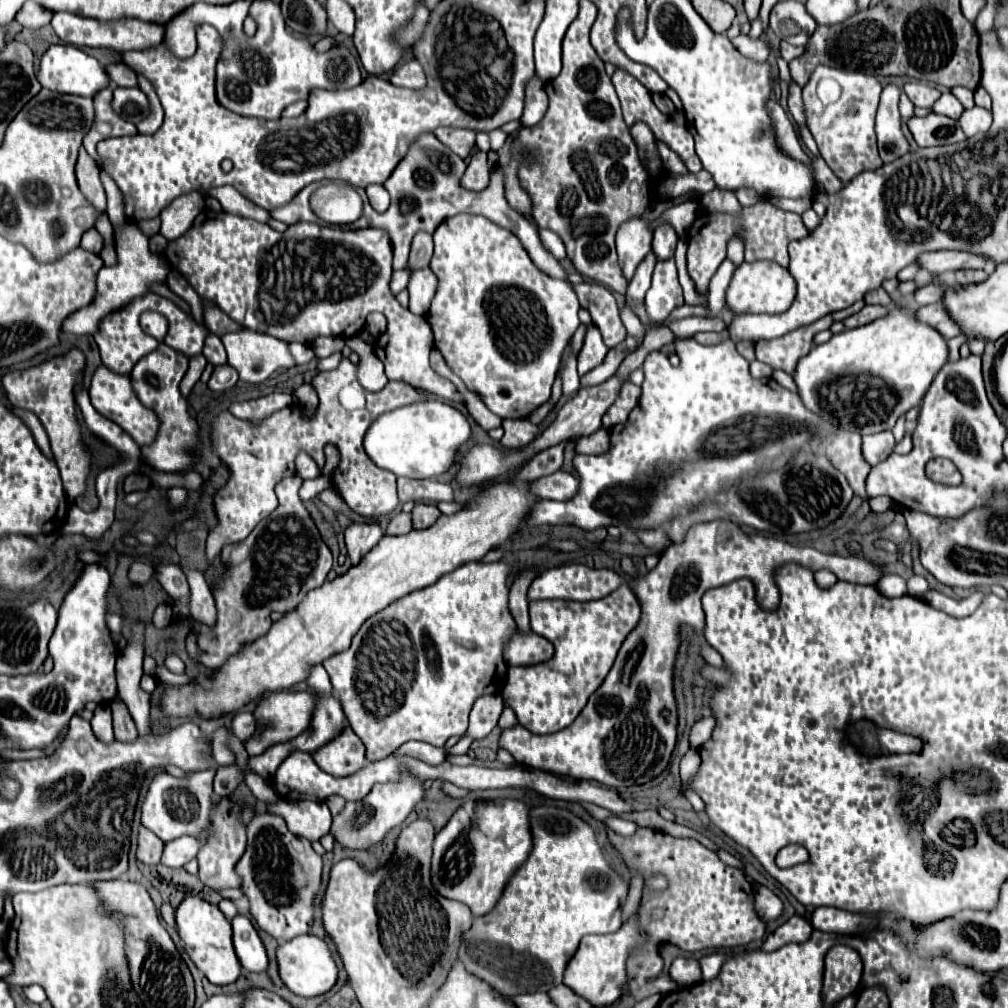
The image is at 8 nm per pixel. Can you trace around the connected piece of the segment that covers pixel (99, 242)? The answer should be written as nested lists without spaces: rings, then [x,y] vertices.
[[[88,229],[84,233],[84,237],[82,237],[82,249],[88,249],[88,251],[92,251],[92,253],[98,255],[102,251],[102,247],[104,247],[102,235],[96,229]]]

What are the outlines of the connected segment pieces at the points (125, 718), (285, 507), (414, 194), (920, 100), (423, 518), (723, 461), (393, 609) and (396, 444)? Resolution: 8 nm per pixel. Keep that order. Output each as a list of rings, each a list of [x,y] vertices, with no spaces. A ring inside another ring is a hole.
[[[112,701],[112,719],[114,719],[114,737],[118,741],[134,741],[138,737],[136,725],[128,713],[128,707],[122,701]]]
[[[296,475],[282,479],[276,485],[278,509],[274,513],[270,513],[264,521],[260,521],[260,525],[256,525],[256,529],[244,541],[222,549],[222,561],[226,563],[226,571],[224,571],[222,579],[216,581],[212,587],[212,595],[214,595],[216,611],[218,611],[216,623],[214,623],[214,627],[208,627],[198,621],[194,621],[190,625],[190,631],[196,633],[196,641],[198,641],[198,649],[200,649],[198,663],[200,665],[204,665],[208,669],[218,669],[230,655],[238,653],[246,643],[268,633],[268,629],[272,625],[268,615],[272,611],[286,613],[286,611],[294,609],[306,597],[308,591],[316,589],[318,585],[322,585],[326,581],[326,575],[332,569],[332,553],[326,547],[326,543],[322,541],[322,537],[310,517],[310,511],[298,497],[300,485],[302,485],[302,479]]]
[[[432,133],[418,137],[410,145],[410,149],[404,155],[404,159],[400,161],[400,165],[396,165],[396,169],[392,171],[392,175],[384,183],[386,191],[390,193],[392,203],[390,203],[388,211],[378,217],[378,221],[384,223],[382,227],[388,231],[388,235],[416,235],[418,231],[434,233],[436,227],[444,219],[454,217],[458,213],[478,213],[478,215],[484,215],[502,227],[510,229],[520,239],[524,249],[528,251],[528,257],[532,259],[532,263],[544,275],[556,277],[556,279],[566,279],[564,267],[558,263],[558,259],[554,259],[542,247],[540,237],[538,237],[538,229],[508,205],[506,195],[504,195],[504,177],[502,177],[502,169],[498,167],[496,151],[488,151],[487,156],[490,170],[488,189],[484,189],[480,193],[466,191],[460,187],[460,177],[464,175],[466,163],[456,153],[452,153],[446,145],[436,141],[436,137]]]
[[[906,83],[904,93],[916,107],[932,107],[940,97],[940,91],[936,87],[922,85],[922,83]]]
[[[416,503],[412,509],[412,527],[414,529],[428,529],[436,523],[440,517],[440,511],[432,503]]]
[[[676,339],[674,341],[676,345],[676,353],[680,357],[680,365],[678,367],[672,367],[668,357],[662,353],[662,351],[652,351],[648,353],[646,361],[644,361],[644,383],[642,383],[642,397],[638,401],[638,405],[632,409],[630,417],[626,423],[620,423],[620,425],[614,425],[610,429],[610,447],[606,453],[600,453],[600,455],[576,455],[572,465],[580,477],[580,493],[576,493],[576,497],[572,497],[572,501],[540,501],[540,505],[536,505],[536,509],[532,509],[532,517],[528,517],[528,527],[536,527],[536,525],[576,525],[576,527],[582,527],[582,529],[598,529],[598,527],[608,527],[608,525],[616,525],[616,527],[630,527],[630,529],[654,529],[654,527],[662,527],[666,525],[674,515],[676,511],[692,511],[694,507],[698,507],[700,503],[704,501],[712,501],[716,499],[716,495],[740,481],[746,473],[758,473],[758,471],[764,471],[764,465],[760,465],[758,461],[772,461],[776,457],[788,457],[792,455],[794,451],[806,447],[806,443],[810,443],[810,439],[814,437],[812,433],[830,433],[834,429],[834,425],[822,421],[818,415],[814,415],[812,411],[808,411],[804,407],[804,403],[800,401],[800,397],[784,387],[780,387],[774,379],[754,379],[748,371],[748,361],[736,351],[736,345],[732,339],[726,339],[718,345],[700,345],[696,343],[694,339]]]
[[[464,563],[434,585],[408,593],[374,617],[354,635],[350,649],[336,653],[322,665],[330,675],[332,687],[340,697],[344,715],[352,731],[366,747],[368,761],[380,761],[406,741],[426,741],[444,747],[452,735],[464,735],[468,715],[478,697],[498,693],[506,681],[502,647],[514,633],[516,623],[508,611],[508,573],[506,563]],[[364,641],[364,685],[358,683],[358,653]]]
[[[426,399],[380,415],[364,435],[364,449],[378,467],[398,477],[432,479],[448,471],[456,449],[468,441],[468,437],[470,423],[458,409],[442,401]]]

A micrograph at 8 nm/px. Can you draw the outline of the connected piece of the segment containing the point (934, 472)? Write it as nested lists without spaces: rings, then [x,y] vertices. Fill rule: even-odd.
[[[940,458],[929,461],[926,465],[927,476],[937,483],[960,485],[962,477],[960,471],[950,463],[950,460]]]

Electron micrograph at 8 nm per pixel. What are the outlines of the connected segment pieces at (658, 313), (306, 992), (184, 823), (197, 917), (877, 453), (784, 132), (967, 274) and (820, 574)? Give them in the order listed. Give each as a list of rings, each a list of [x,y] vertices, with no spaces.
[[[674,257],[668,261],[658,261],[652,275],[652,287],[646,293],[646,311],[652,321],[662,323],[672,313],[672,309],[680,305],[684,305],[684,299]]]
[[[300,935],[292,941],[284,941],[276,947],[276,963],[278,963],[278,975],[282,983],[300,997],[314,997],[330,991],[330,987],[338,979],[338,969],[332,957],[332,951],[328,945],[314,937],[314,935]]]
[[[216,769],[188,773],[186,777],[172,777],[170,773],[164,773],[164,771],[156,773],[142,803],[142,825],[152,833],[156,833],[162,841],[172,841],[184,835],[200,837],[200,833],[210,823],[214,773]]]
[[[184,897],[184,901],[176,907],[176,927],[178,935],[184,941],[184,951],[190,955],[194,965],[206,975],[206,979],[214,985],[234,983],[242,971],[234,947],[232,947],[232,927],[230,921],[222,915],[222,911],[200,897]]]
[[[892,431],[866,435],[864,443],[862,443],[862,451],[864,451],[864,457],[870,465],[878,465],[880,461],[884,461],[894,451]]]
[[[774,99],[768,101],[768,113],[772,113],[772,133],[776,133],[776,141],[780,141],[780,149],[784,149],[788,157],[796,157],[804,161],[804,165],[810,165],[810,157],[802,151],[794,125],[790,123],[784,109]]]
[[[958,271],[956,273],[956,283],[958,285],[970,285],[970,283],[980,283],[986,281],[988,273],[986,271]]]
[[[820,569],[820,571],[816,571],[816,583],[820,585],[820,587],[824,587],[824,589],[828,589],[828,587],[832,587],[836,581],[838,581],[838,577],[832,573],[832,571],[828,571],[828,569]]]

